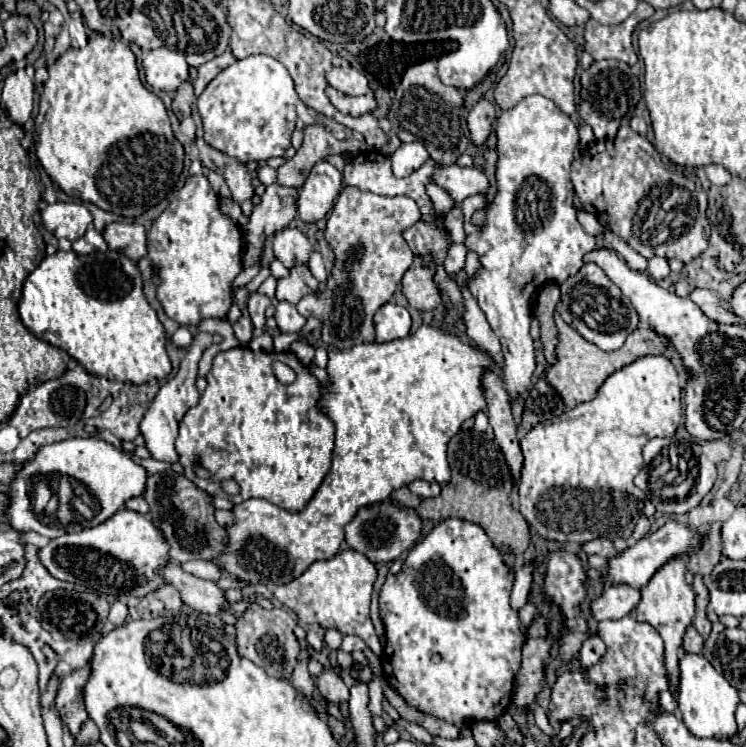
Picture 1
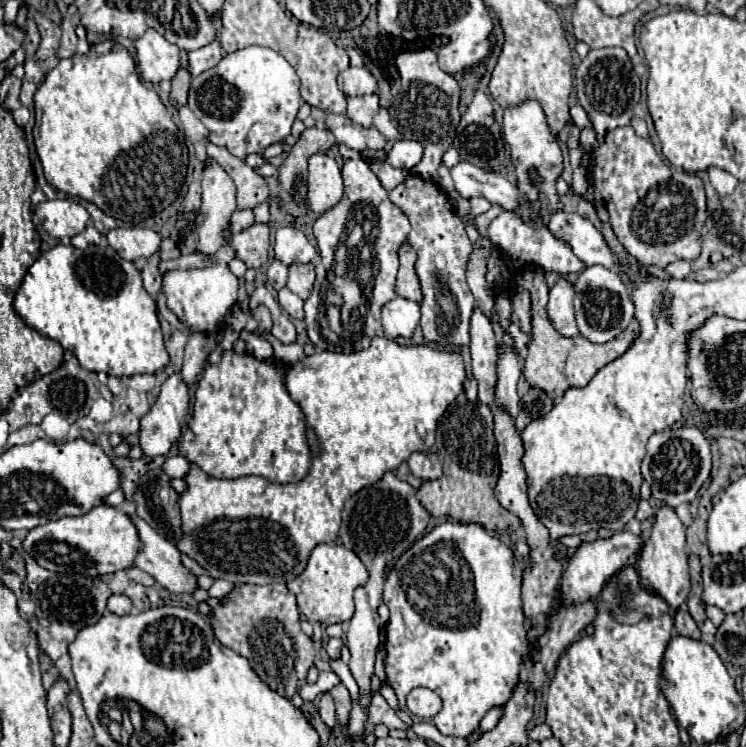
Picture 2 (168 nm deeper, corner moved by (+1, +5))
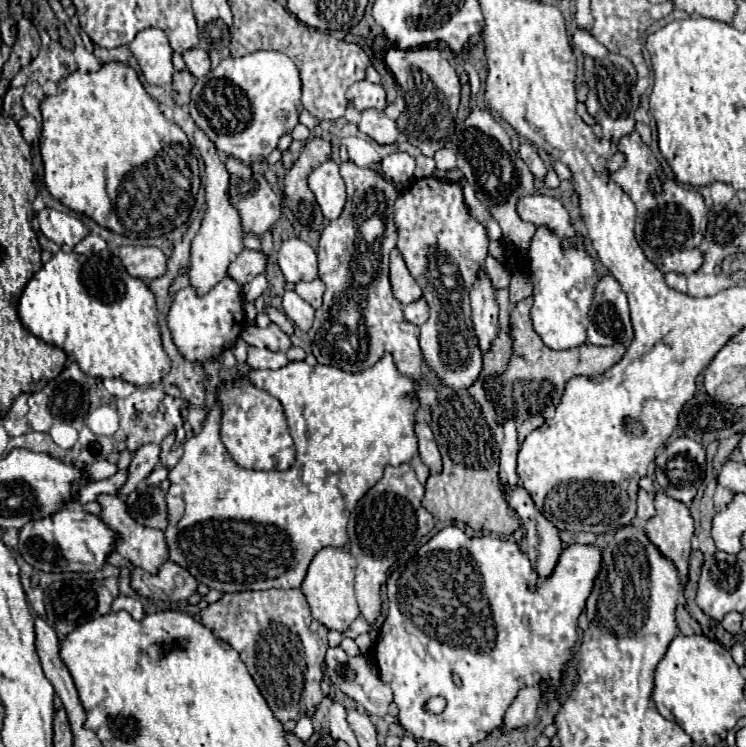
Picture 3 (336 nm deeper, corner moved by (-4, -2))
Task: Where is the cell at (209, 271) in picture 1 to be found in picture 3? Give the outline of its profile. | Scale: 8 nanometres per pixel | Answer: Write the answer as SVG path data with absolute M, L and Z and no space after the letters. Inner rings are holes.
M224 278L208 294L196 296L194 288L186 286L176 292L170 312L166 316L168 328L174 344L188 362L208 364L220 358L220 354L234 344L244 328L244 310L242 310L242 288L232 280Z

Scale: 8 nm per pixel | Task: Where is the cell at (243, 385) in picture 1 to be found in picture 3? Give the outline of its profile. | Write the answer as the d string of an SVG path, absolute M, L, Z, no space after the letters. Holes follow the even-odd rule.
M238 378L230 390L218 392L218 402L222 408L222 442L240 466L252 470L286 470L292 466L294 442L276 398Z

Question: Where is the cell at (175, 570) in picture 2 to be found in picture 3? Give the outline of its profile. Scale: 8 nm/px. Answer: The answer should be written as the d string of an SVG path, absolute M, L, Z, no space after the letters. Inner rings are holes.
M100 494L96 498L96 502L100 504L102 512L100 512L100 520L116 534L116 552L120 552L126 560L130 560L134 566L140 566L144 568L146 572L150 574L156 574L158 566L164 564L168 560L168 546L166 546L166 540L164 540L164 534L156 528L144 528L140 524L136 524L130 514L126 512L126 506L124 502L116 496L116 494Z

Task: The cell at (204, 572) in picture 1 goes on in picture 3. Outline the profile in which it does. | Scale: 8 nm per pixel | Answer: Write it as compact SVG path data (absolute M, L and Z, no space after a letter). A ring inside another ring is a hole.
M164 562L156 574L144 572L142 568L134 568L130 586L144 598L178 602L192 596L196 592L198 582L182 566L174 562Z

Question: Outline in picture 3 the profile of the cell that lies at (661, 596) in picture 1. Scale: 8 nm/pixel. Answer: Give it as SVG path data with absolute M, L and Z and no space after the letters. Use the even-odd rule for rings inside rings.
M658 492L654 502L656 514L646 522L646 534L658 546L658 550L676 564L680 580L686 582L690 538L694 534L692 514L684 504L680 504L680 500L664 496L664 492Z

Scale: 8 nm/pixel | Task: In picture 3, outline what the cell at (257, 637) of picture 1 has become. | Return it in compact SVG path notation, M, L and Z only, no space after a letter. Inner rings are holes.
M298 588L222 594L218 602L200 612L200 618L216 638L228 642L240 654L276 720L284 724L300 716L314 716L324 698L320 692L324 678L320 664L328 644L310 630L310 608Z

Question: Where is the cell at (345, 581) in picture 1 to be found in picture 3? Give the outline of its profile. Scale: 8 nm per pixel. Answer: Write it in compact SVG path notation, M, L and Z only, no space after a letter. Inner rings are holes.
M322 548L314 556L308 568L308 574L300 586L310 606L312 618L316 618L320 624L324 624L330 630L344 632L360 616L356 596L354 596L354 566L356 566L356 560L350 552L342 548Z

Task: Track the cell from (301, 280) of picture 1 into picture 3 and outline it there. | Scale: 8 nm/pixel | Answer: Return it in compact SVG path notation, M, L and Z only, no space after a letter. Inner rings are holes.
M320 278L312 280L312 282L298 282L296 284L296 294L306 300L312 308L320 308L322 306L322 294L324 294L324 282Z

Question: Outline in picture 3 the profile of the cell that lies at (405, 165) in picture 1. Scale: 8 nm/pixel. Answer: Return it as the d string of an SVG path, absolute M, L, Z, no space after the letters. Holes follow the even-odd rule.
M396 152L382 158L380 166L382 166L382 174L390 178L394 184L404 184L414 176L414 158L408 156L406 152Z

